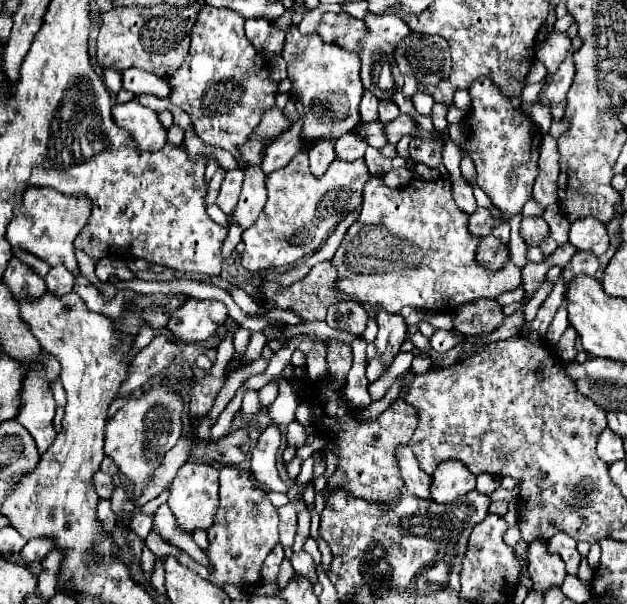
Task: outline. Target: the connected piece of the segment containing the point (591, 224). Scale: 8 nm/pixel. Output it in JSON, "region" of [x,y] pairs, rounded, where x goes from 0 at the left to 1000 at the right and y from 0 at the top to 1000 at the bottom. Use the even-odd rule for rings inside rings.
{"region":[[[930,359],[927,366],[917,366],[911,373],[907,402],[923,416],[939,416],[955,425],[968,416],[971,392],[959,366],[952,366],[949,359]]]}

